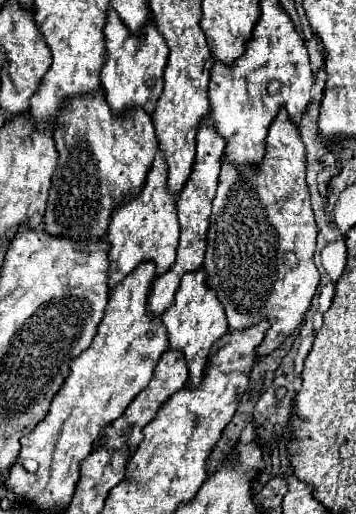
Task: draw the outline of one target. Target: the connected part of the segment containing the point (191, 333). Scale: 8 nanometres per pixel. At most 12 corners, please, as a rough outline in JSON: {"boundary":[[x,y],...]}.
{"boundary":[[206,270],[184,274],[164,310],[170,348],[198,386],[212,344],[226,334]]}

